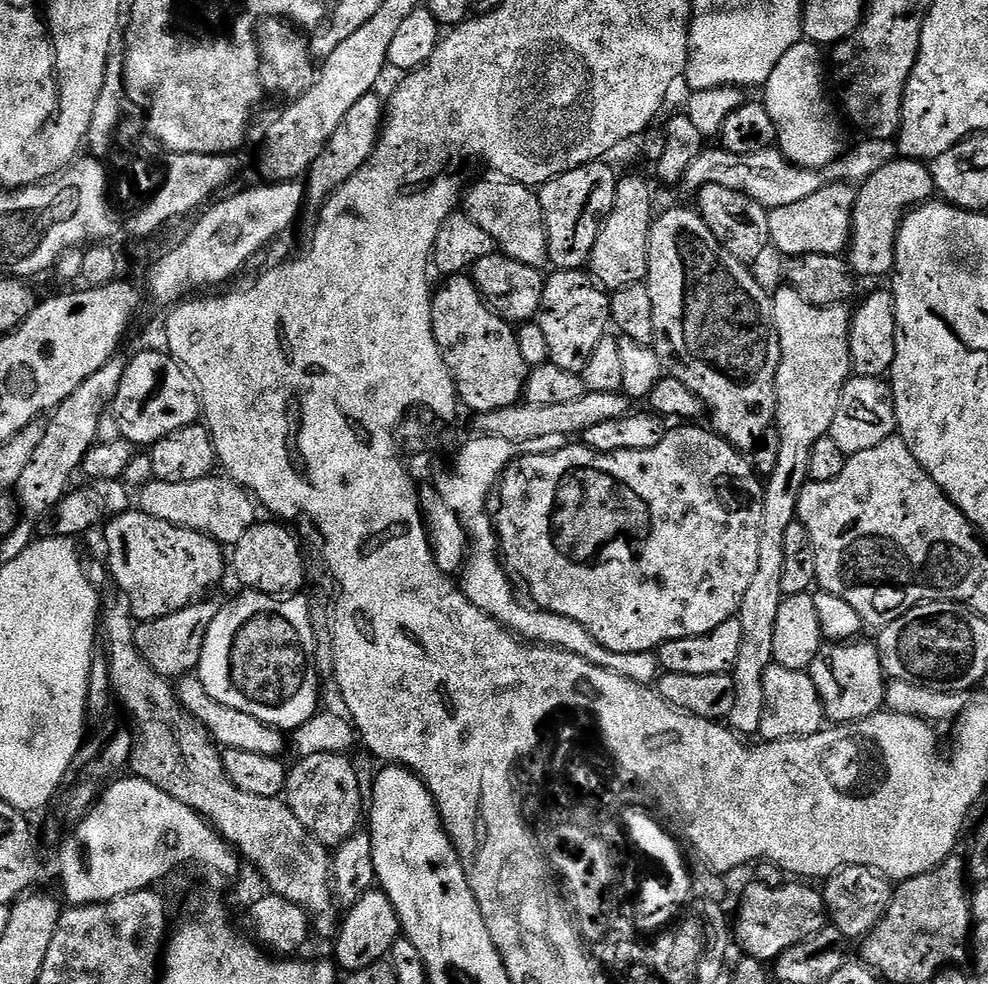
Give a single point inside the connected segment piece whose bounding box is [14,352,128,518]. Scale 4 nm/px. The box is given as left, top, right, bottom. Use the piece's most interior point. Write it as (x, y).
(73, 427)

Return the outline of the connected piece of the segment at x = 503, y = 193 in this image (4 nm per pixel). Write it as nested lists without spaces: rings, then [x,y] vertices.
[[[495,179],[480,180],[469,192],[467,189],[462,196],[463,211],[494,238],[497,249],[504,255],[514,258],[514,262],[543,269],[548,264],[548,235],[539,195],[527,184]]]

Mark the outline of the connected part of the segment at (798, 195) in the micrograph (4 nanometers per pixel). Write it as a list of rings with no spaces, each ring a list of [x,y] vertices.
[[[867,137],[861,141],[820,169],[803,168],[798,164],[790,163],[783,152],[775,147],[759,151],[758,154],[740,155],[730,154],[719,146],[713,148],[710,146],[701,149],[698,158],[687,167],[682,184],[693,192],[699,192],[707,185],[725,186],[726,189],[738,190],[739,193],[754,198],[763,208],[772,211],[781,206],[802,202],[803,199],[810,198],[810,195],[816,194],[818,190],[830,184],[861,184],[868,180],[871,174],[897,157],[898,146],[893,139]]]

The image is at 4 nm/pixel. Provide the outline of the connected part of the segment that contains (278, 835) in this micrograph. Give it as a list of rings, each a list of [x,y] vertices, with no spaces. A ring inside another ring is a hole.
[[[119,590],[103,599],[100,624],[102,634],[108,638],[108,673],[111,678],[113,695],[126,710],[133,730],[133,745],[129,760],[131,775],[138,776],[151,785],[157,786],[176,801],[190,806],[208,819],[212,826],[224,837],[237,853],[248,863],[254,864],[264,878],[271,895],[286,898],[307,910],[310,926],[324,940],[331,941],[339,935],[340,910],[332,891],[331,851],[309,834],[302,822],[298,821],[288,803],[281,797],[265,798],[238,790],[226,774],[223,753],[209,732],[192,714],[181,706],[180,698],[173,683],[157,673],[142,657],[136,642],[136,620],[132,615],[130,600]]]

